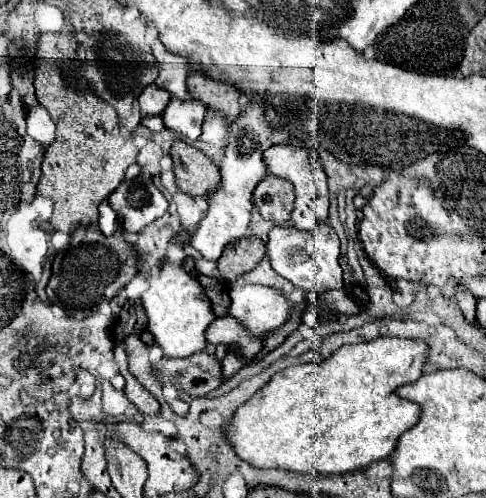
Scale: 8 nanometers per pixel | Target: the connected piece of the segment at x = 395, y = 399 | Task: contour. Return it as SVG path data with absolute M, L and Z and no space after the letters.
M377 338L371 342L361 342L361 344L347 344L341 346L331 358L319 362L319 364L299 364L299 366L291 366L285 368L283 372L277 372L269 384L265 384L261 390L257 390L231 418L231 422L223 428L223 436L225 440L231 444L231 448L235 450L235 454L247 462L253 468L261 468L261 470L287 470L287 472L299 472L299 474L311 474L311 472L319 472L319 474L345 474L345 472L355 472L361 468L371 466L377 460L389 458L393 448L397 446L397 440L403 432L407 432L417 420L419 420L419 406L403 400L399 396L393 394L395 388L403 386L403 384L411 384L415 382L421 374L423 374L423 366L427 362L427 346L421 340L401 340L401 338Z

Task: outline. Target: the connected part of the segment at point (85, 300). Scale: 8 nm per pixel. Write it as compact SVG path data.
M81 226L71 234L71 242L65 250L61 250L51 268L51 278L46 287L51 304L59 304L71 316L91 316L99 310L103 302L109 302L117 296L121 288L125 288L133 276L137 274L137 262L133 254L135 250L125 244L121 232L105 238L97 226Z

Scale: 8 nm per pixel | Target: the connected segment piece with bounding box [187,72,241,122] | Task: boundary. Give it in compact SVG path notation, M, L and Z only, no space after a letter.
M195 72L187 78L187 90L193 100L199 100L207 112L217 110L225 114L227 122L233 122L239 116L239 92L229 86L215 80L205 78L201 72Z

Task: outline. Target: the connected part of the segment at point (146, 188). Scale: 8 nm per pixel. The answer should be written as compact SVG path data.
M145 178L121 182L121 186L107 196L107 202L117 212L123 230L131 234L141 232L147 224L163 216L169 206L153 182Z

